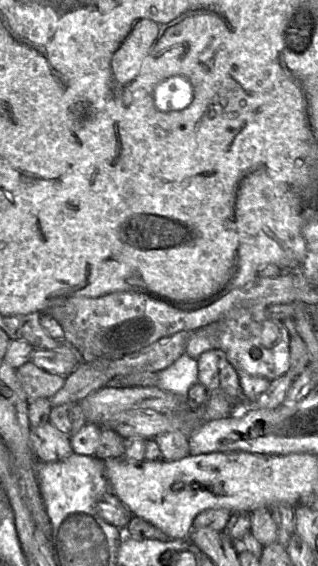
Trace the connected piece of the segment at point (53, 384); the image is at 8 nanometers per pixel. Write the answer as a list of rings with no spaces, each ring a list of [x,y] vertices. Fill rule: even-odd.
[[[31,362],[17,368],[16,376],[28,402],[39,398],[50,399],[66,382],[66,377],[47,372]]]

